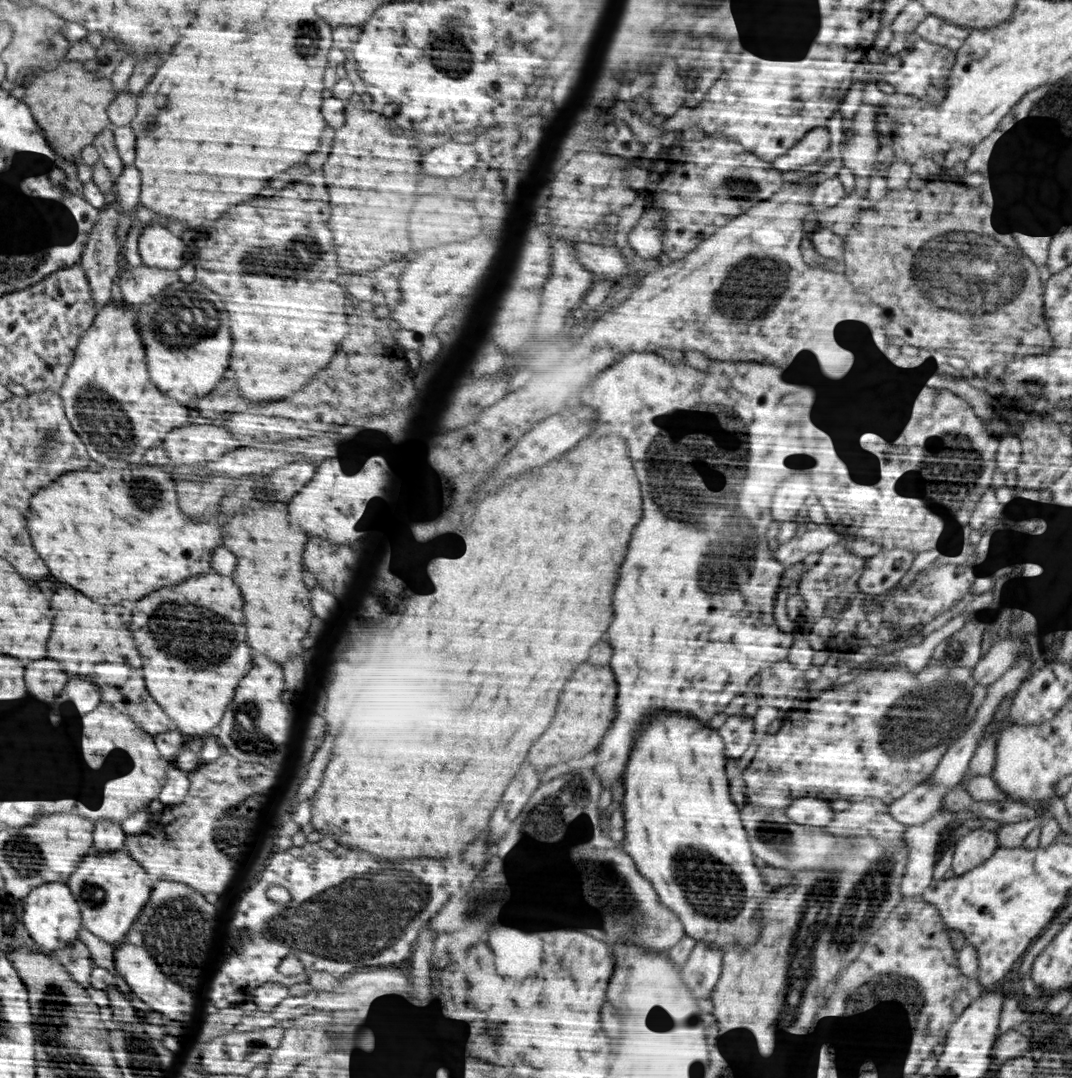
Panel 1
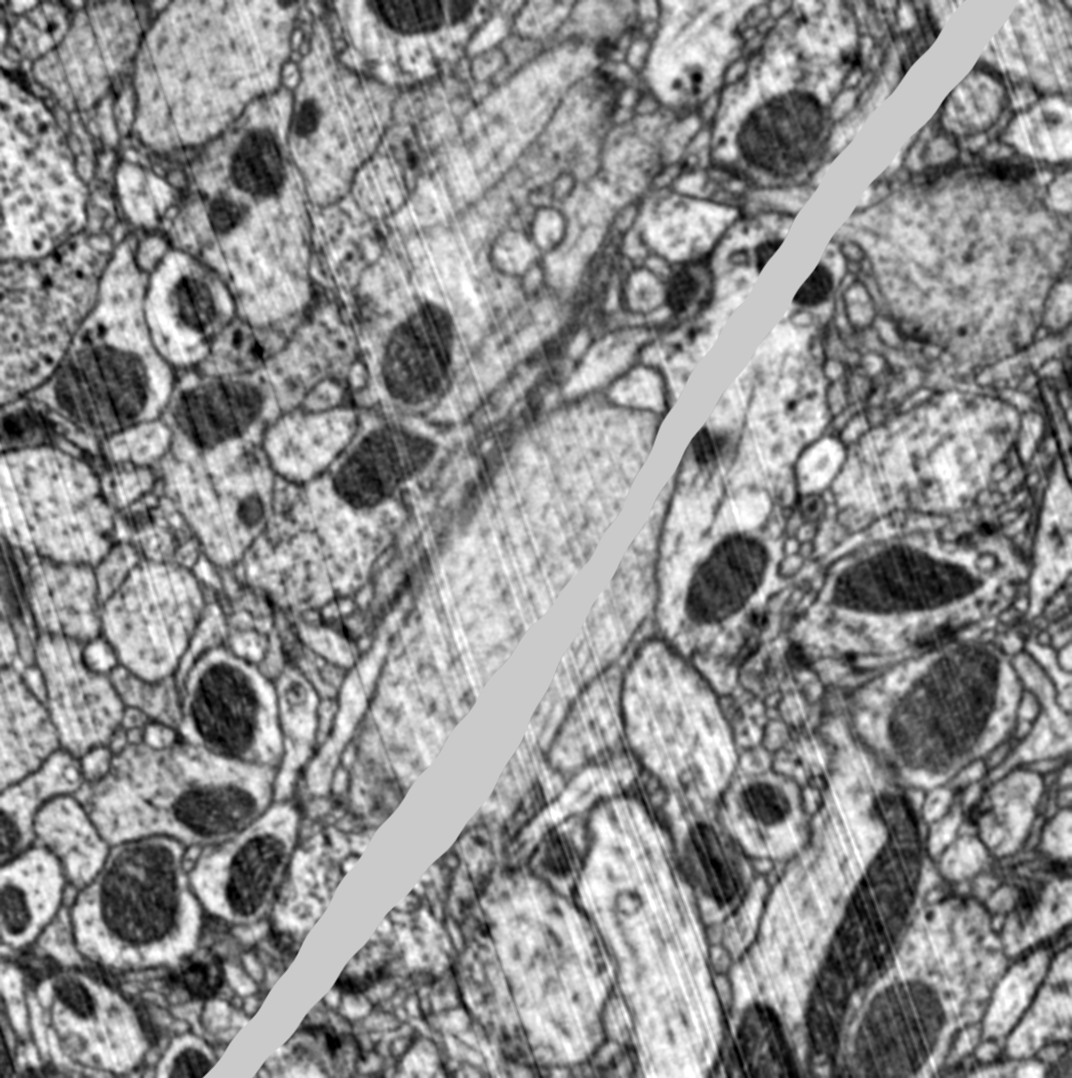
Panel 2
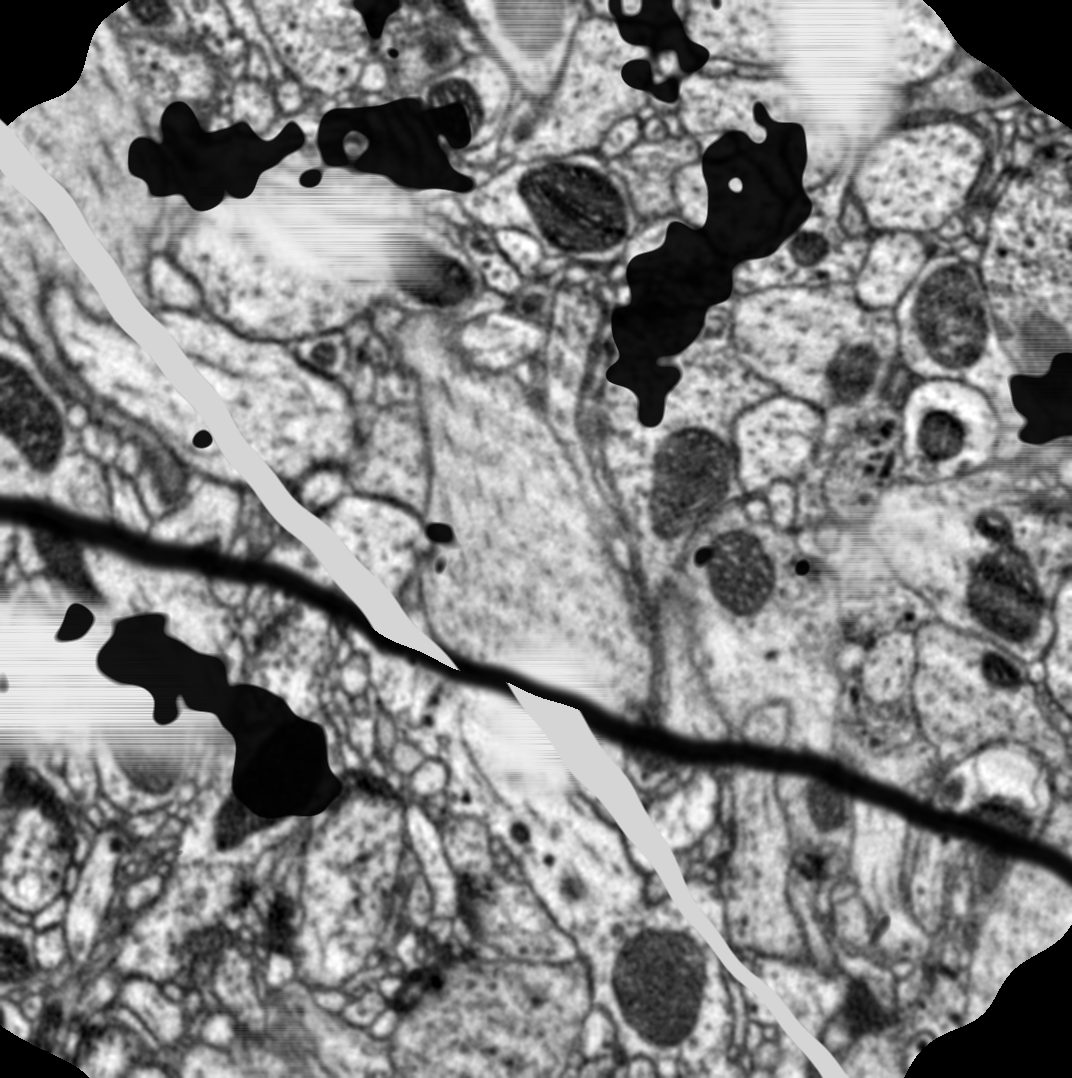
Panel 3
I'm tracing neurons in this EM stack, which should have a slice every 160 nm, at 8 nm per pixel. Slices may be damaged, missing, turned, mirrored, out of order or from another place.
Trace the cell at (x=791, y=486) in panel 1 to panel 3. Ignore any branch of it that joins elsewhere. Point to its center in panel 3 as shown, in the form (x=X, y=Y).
(x=429, y=779)

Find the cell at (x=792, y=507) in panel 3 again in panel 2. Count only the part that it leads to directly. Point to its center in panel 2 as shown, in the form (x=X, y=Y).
(x=327, y=394)

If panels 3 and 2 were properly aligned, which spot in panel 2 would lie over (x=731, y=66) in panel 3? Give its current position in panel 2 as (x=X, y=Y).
(x=45, y=697)

